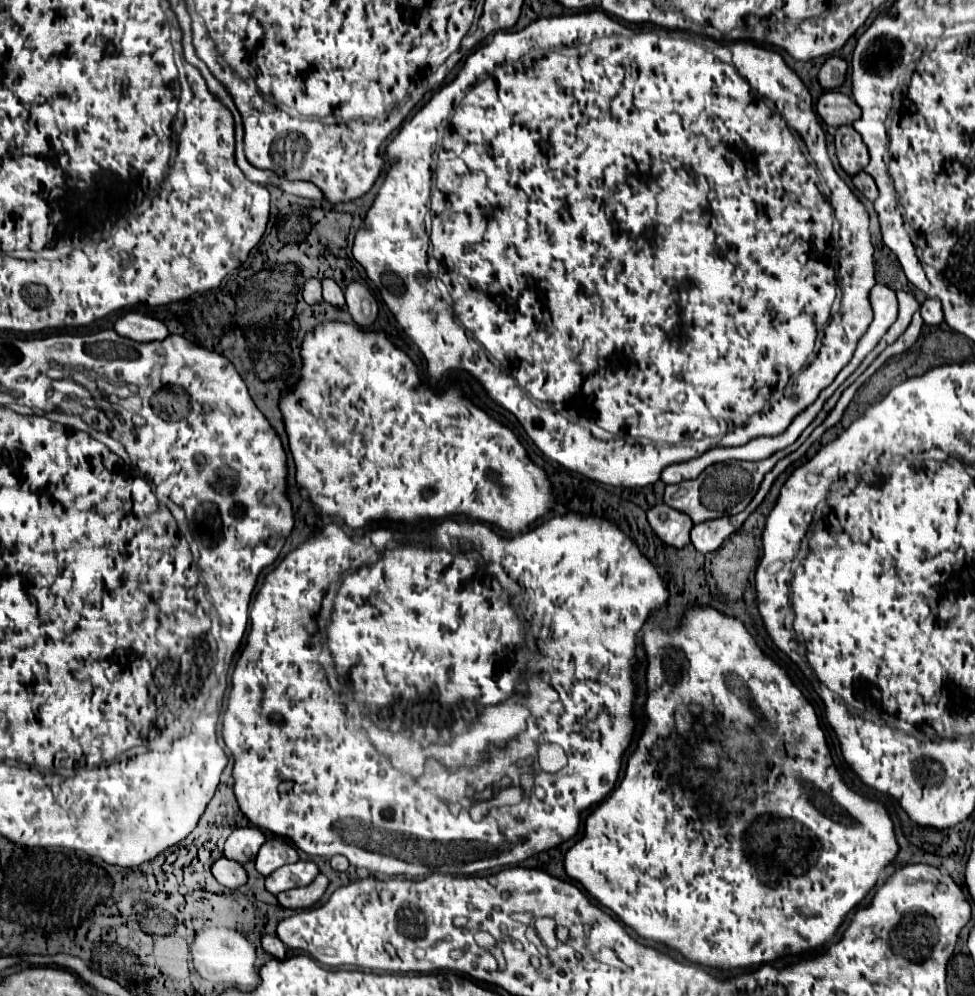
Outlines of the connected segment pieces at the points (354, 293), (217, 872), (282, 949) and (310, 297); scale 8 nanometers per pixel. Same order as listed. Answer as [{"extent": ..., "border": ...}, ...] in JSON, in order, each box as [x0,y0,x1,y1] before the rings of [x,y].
[{"extent":[346,281,379,327],"border":[[[352,281],[346,287],[346,307],[360,327],[372,325],[379,312],[376,296],[366,284]]]},{"extent":[212,855,246,889],"border":[[[224,855],[212,865],[212,875],[218,879],[218,883],[222,883],[228,889],[236,889],[246,883],[244,867],[238,861],[230,861]]]},{"extent":[262,935,286,959],"border":[[[262,935],[262,947],[276,959],[286,957],[286,945],[276,937],[276,935]]]},{"extent":[302,277,322,305],"border":[[[316,277],[306,279],[304,289],[302,289],[302,295],[304,295],[304,301],[310,303],[310,305],[320,303],[320,301],[322,301],[322,287],[320,287],[320,279],[316,279]]]}]

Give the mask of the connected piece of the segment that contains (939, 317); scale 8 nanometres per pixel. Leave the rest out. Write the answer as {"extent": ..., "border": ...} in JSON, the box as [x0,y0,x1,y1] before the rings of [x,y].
{"extent":[920,297,944,325],"border":[[[932,297],[932,299],[926,299],[920,307],[920,313],[922,313],[922,319],[924,323],[928,325],[938,325],[944,321],[944,311],[942,311],[942,303],[938,303],[940,299],[938,297]]]}

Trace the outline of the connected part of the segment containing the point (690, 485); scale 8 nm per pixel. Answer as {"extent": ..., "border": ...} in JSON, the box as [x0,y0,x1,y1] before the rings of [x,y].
{"extent":[664,453,784,523],"border":[[[776,453],[776,455],[762,459],[762,461],[724,461],[724,463],[710,465],[700,473],[698,479],[682,481],[676,485],[666,485],[664,503],[690,515],[690,519],[694,523],[710,521],[710,519],[724,517],[724,515],[736,515],[746,509],[746,505],[756,495],[764,475],[776,465],[776,461],[780,457],[784,457],[784,453],[782,455]]]}

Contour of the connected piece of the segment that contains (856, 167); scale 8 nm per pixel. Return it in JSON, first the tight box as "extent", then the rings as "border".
{"extent":[836,125,870,175],"border":[[[842,125],[836,129],[836,155],[848,175],[856,175],[870,163],[868,149],[852,125]]]}

